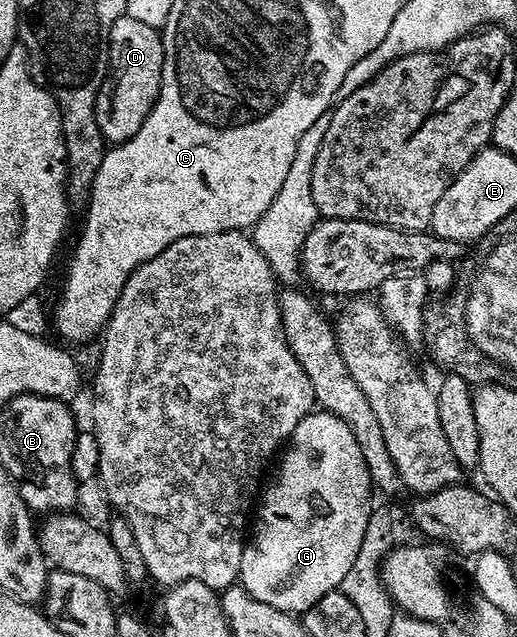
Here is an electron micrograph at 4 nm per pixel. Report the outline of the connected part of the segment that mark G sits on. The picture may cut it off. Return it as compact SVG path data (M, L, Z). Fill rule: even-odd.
M324 409L310 411L299 425L295 425L284 451L273 480L269 484L266 482L260 492L255 507L257 520L254 523L252 520L251 534L243 549L239 585L255 597L255 601L263 601L263 605L271 605L271 609L303 613L311 609L319 597L327 597L327 593L338 590L343 577L350 572L367 528L371 480L355 433L351 433L339 417Z

